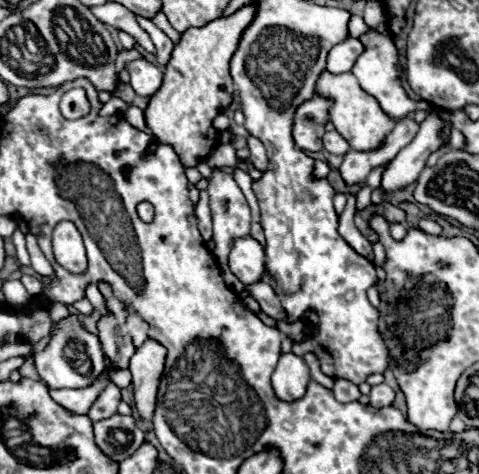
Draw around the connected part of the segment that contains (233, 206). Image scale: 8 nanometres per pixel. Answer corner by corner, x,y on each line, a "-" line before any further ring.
214,170
212,178
208,180
208,196
210,196
210,210
212,210
212,220
214,220
214,244
216,244
214,256
216,256
218,264
222,266
228,262
228,254
232,250
234,240
250,236
252,214
250,214
250,208
248,208
244,194
238,188
232,174
226,174
222,170

